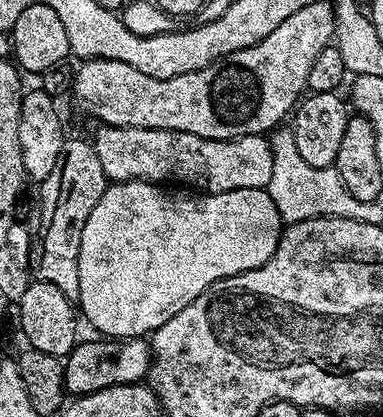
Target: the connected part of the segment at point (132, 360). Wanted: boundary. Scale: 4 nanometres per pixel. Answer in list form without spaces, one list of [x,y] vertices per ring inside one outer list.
[[[140,337],[97,340],[101,341],[74,344],[68,357],[64,358],[65,387],[74,398],[86,397],[88,393],[116,385],[135,385],[148,374],[151,347],[146,340]]]

